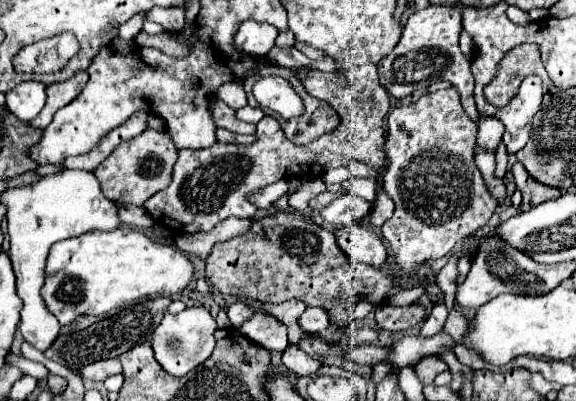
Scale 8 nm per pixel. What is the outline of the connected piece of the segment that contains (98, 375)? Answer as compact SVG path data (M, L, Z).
M113 358L113 360L99 360L99 362L93 362L93 364L87 364L81 372L83 372L83 378L91 380L91 382L103 382L105 378L109 376L115 376L115 374L121 374L121 362L119 358Z

